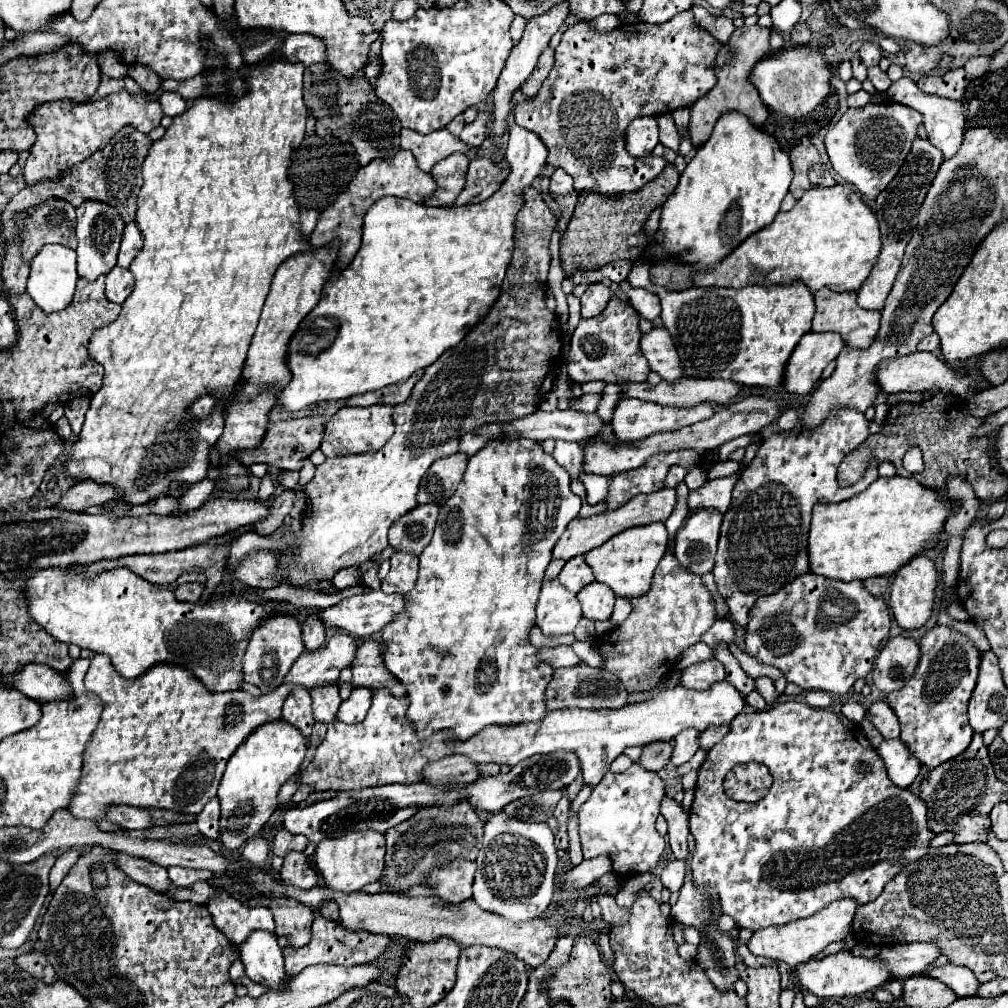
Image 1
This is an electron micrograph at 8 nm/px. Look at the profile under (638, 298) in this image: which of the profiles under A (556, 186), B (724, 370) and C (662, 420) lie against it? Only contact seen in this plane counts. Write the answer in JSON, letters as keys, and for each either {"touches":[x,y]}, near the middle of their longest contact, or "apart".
{"A":"apart","B":{"touches":[659,300]},"C":"apart"}

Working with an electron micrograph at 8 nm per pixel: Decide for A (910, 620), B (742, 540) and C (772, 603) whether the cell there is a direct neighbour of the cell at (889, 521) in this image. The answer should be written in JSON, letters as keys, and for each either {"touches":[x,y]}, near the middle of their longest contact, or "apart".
{"A":{"touches":[904,564]},"B":{"touches":[828,502]},"C":{"touches":[834,578]}}

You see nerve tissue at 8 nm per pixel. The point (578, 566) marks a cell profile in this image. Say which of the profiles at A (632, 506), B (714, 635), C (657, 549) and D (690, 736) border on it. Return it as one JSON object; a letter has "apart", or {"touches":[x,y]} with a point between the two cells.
{"A":{"touches":[574,556]},"B":"apart","C":{"touches":[588,567]},"D":"apart"}

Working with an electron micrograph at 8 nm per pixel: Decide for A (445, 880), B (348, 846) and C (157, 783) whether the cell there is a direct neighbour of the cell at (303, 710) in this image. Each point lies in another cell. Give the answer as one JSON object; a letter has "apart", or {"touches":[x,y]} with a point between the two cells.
{"A":"apart","B":"apart","C":{"touches":[289,693]}}

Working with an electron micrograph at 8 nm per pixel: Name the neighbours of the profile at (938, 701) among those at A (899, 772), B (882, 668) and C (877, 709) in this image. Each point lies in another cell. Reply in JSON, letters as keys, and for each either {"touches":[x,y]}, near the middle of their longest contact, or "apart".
{"A":{"touches":[911,750]},"B":{"touches":[913,673]},"C":{"touches":[896,715]}}

